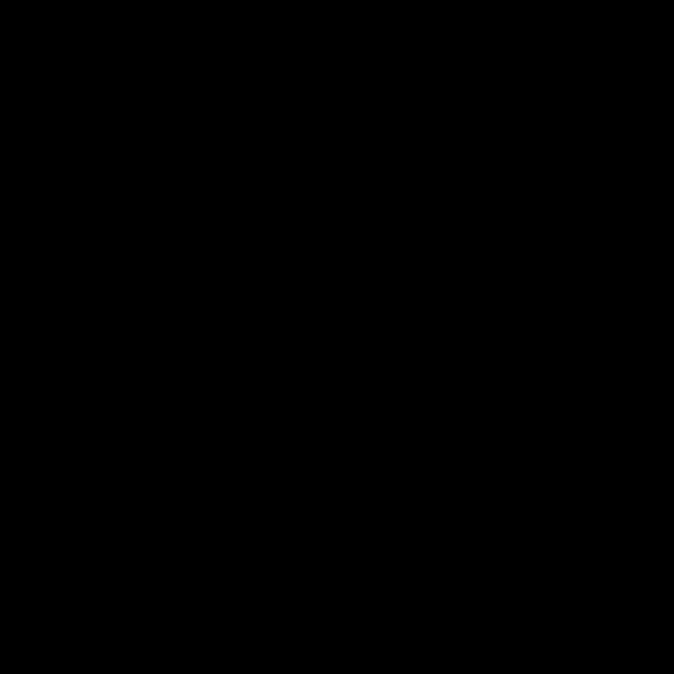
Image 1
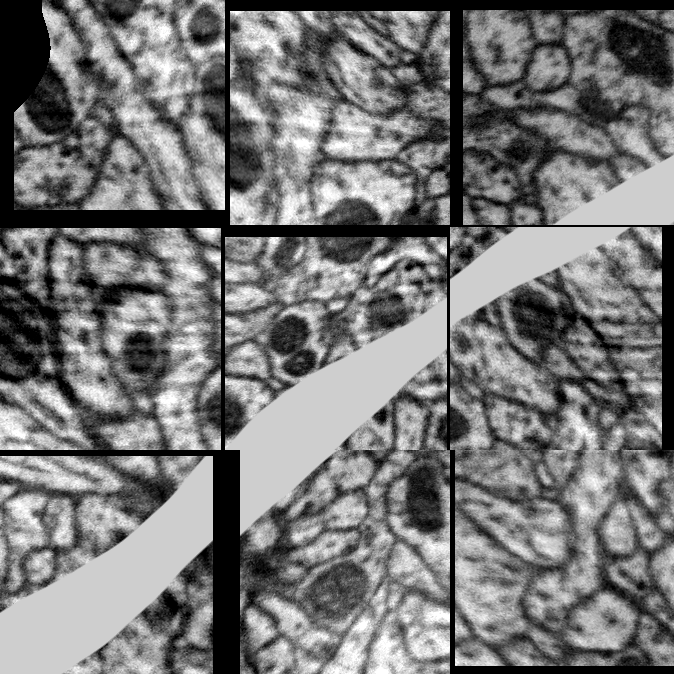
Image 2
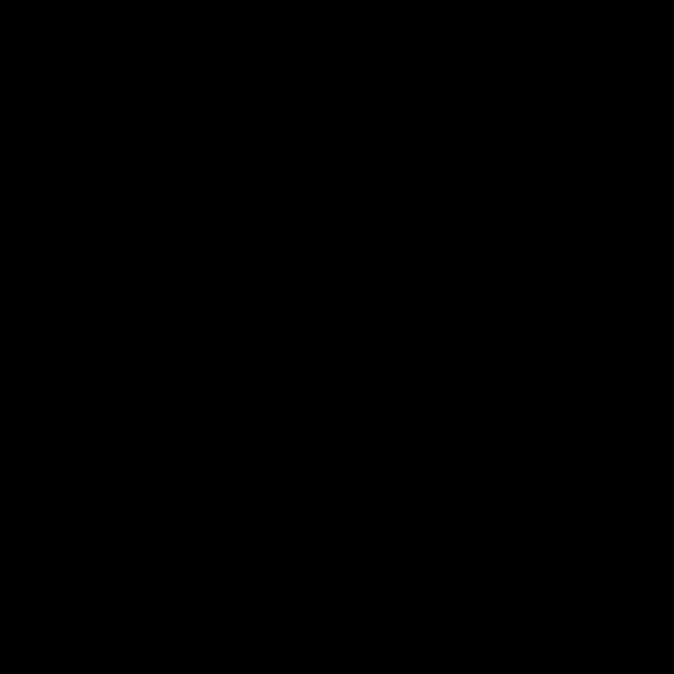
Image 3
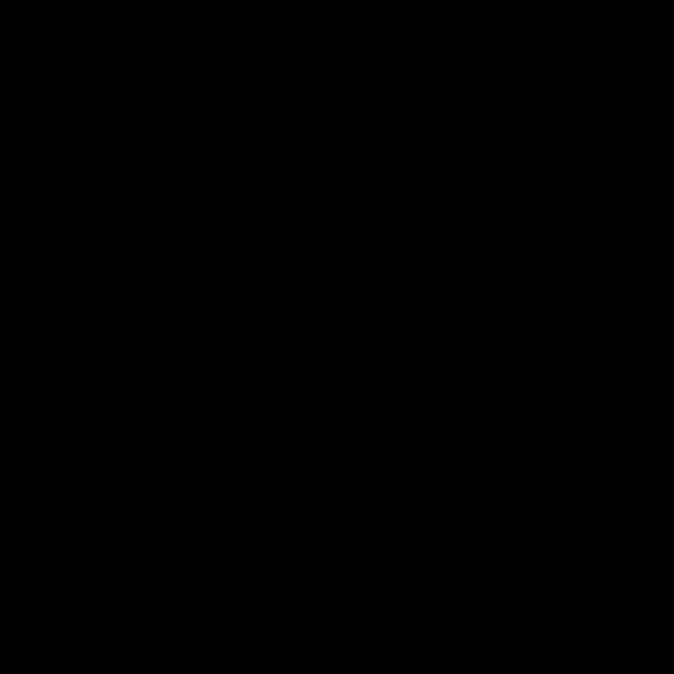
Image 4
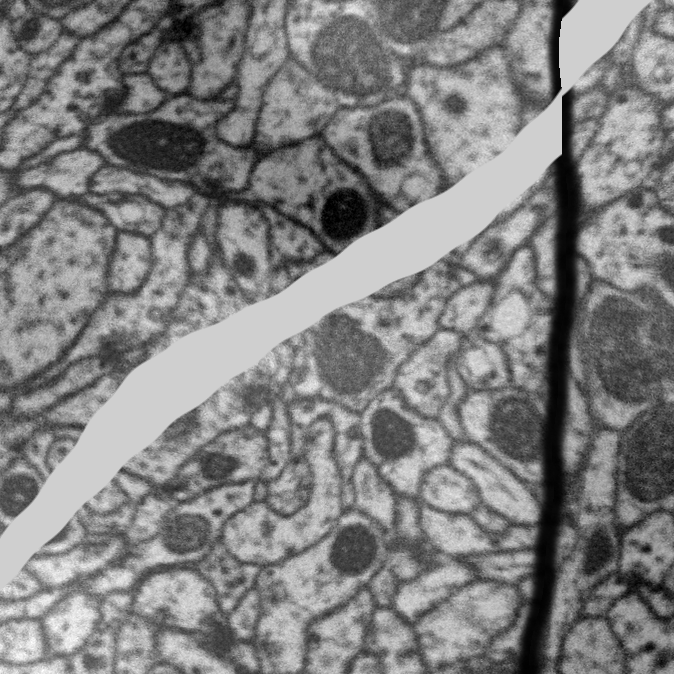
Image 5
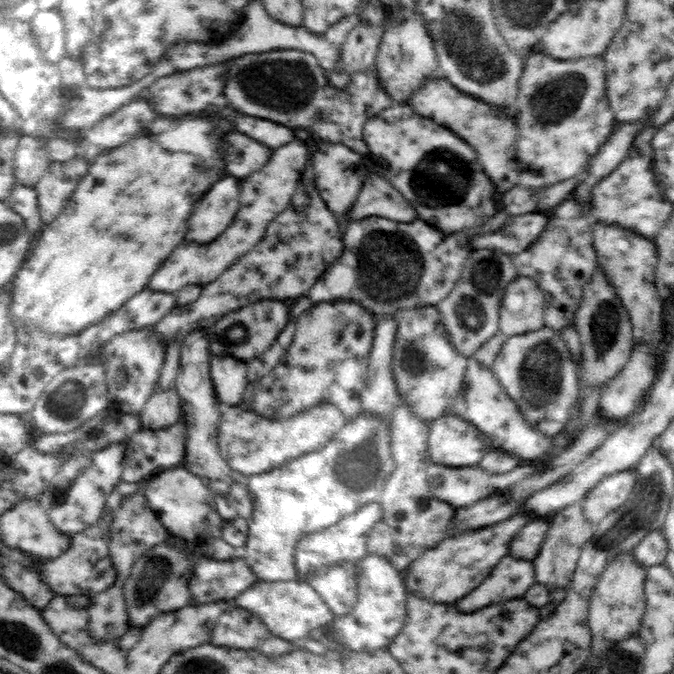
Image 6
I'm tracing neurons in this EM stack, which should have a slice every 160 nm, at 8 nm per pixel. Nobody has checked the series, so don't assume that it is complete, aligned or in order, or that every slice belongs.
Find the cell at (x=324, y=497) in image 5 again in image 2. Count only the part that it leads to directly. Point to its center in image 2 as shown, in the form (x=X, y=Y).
(x=538, y=534)

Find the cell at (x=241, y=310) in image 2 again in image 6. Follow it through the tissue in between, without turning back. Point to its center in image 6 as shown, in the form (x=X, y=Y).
(x=518, y=233)

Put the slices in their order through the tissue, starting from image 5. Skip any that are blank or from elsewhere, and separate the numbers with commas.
5, 6, 2

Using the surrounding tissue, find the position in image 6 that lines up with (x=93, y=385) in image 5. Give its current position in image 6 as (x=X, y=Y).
(x=163, y=307)

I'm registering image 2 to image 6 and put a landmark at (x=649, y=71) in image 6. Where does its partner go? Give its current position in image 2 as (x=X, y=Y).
(x=144, y=73)

